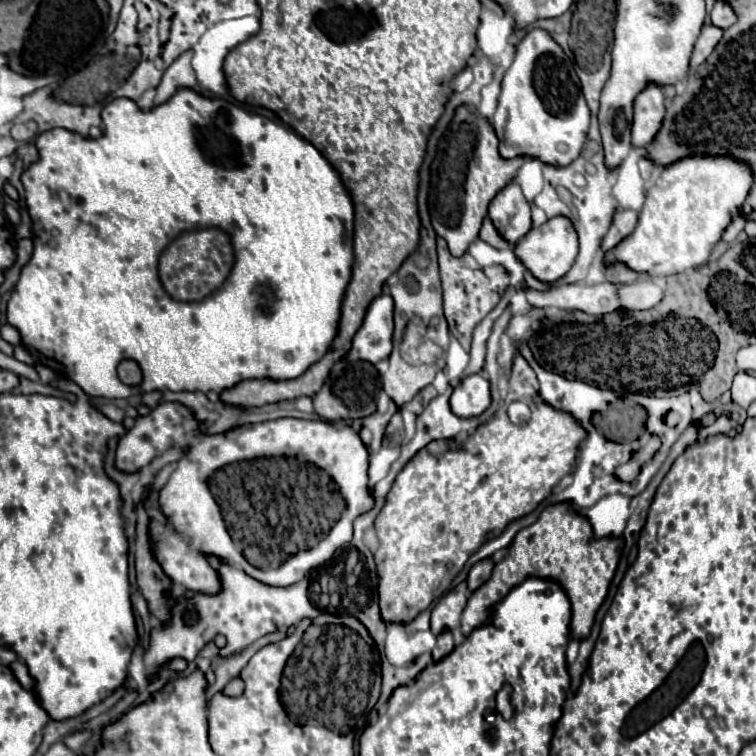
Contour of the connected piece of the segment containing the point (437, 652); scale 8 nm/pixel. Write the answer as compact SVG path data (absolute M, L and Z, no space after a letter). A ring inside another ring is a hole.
M444 631L442 635L438 635L438 643L436 643L434 651L432 651L434 661L440 661L440 659L442 659L442 657L446 657L448 653L452 653L452 649L454 649L452 633L450 633L450 631Z

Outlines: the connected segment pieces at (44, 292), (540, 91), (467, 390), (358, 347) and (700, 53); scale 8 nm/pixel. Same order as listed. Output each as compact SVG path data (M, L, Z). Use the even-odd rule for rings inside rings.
M184 91L180 95L178 103L172 107L172 97L150 109L150 111L140 111L134 101L130 99L116 99L108 103L102 109L102 123L104 123L104 135L100 139L82 139L78 133L66 131L66 129L52 129L46 133L40 133L36 137L36 147L40 153L40 159L32 163L24 173L22 173L22 183L25 189L25 202L28 213L32 217L32 241L34 241L34 253L32 259L22 267L20 279L12 291L12 297L8 301L8 323L16 327L22 335L22 347L32 355L36 363L42 363L50 369L60 371L66 379L74 381L86 395L92 397L106 397L106 399L126 399L134 395L134 387L124 385L118 375L116 367L122 359L134 359L142 373L144 379L140 383L140 391L224 391L240 381L246 379L294 379L302 375L312 363L322 359L326 349L330 349L334 335L337 335L340 319L340 309L343 295L351 279L353 255L353 231L354 231L354 211L350 203L350 195L344 189L342 181L338 179L338 173L334 167L318 153L314 145L310 145L306 139L296 135L294 131L286 129L284 125L274 123L272 119L266 119L258 113L246 111L242 107L230 107L228 103L220 99L206 99L194 91ZM226 109L228 121L224 123L220 119L220 111ZM208 127L220 127L224 129L230 137L236 139L240 153L238 157L230 159L227 165L218 166L207 161L203 156L200 147L200 133ZM200 227L220 227L222 231L230 231L230 237L234 239L234 253L236 253L236 263L234 271L218 289L214 295L186 303L186 301L174 301L162 287L160 277L158 277L158 259L164 247L180 233L180 231L190 231L190 229L200 229Z
M532 29L518 45L514 61L502 79L502 93L494 113L494 133L500 141L500 157L528 157L546 165L568 167L580 155L588 125L590 111L574 63L546 31Z
M476 373L464 377L450 397L450 407L458 417L476 417L492 403L490 381Z
M390 295L376 297L364 317L360 331L352 339L352 349L346 361L370 361L378 363L388 359L392 353L392 333L394 333L394 301Z
M712 23L704 25L702 35L698 37L698 41L696 41L696 45L694 45L694 55L692 55L692 63L690 63L690 65L694 67L694 65L704 63L706 57L714 51L714 47L718 45L718 41L722 39L722 35L724 35L724 29L716 27L716 25L712 25Z

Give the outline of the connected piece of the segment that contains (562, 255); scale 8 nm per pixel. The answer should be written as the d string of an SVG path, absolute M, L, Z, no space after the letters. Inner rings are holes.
M554 217L550 221L546 221L540 227L530 229L516 245L514 245L514 253L518 257L518 261L542 283L550 285L558 279L562 279L570 267L574 265L574 259L578 255L578 237L576 231L572 227L572 223L568 219L562 217Z

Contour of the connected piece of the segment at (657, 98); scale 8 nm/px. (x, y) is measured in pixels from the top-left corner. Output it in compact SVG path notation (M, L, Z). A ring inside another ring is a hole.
M650 85L642 91L634 101L634 123L632 123L632 145L634 147L650 147L656 139L662 119L666 115L664 97L660 87Z

